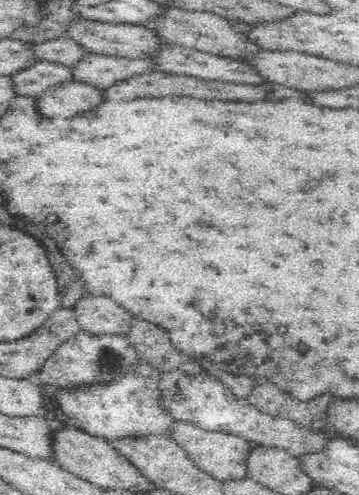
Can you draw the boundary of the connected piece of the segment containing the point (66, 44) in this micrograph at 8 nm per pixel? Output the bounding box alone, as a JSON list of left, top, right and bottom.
[33,36,86,67]

